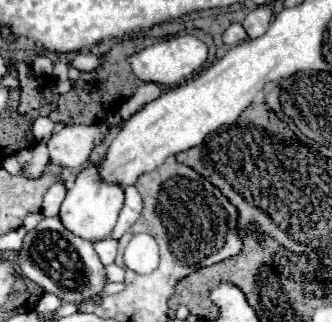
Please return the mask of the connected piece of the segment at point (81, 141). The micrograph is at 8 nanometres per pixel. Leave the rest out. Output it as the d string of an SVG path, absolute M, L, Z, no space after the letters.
M68 125L48 141L50 163L58 167L82 167L88 163L92 149L106 137L108 127Z

